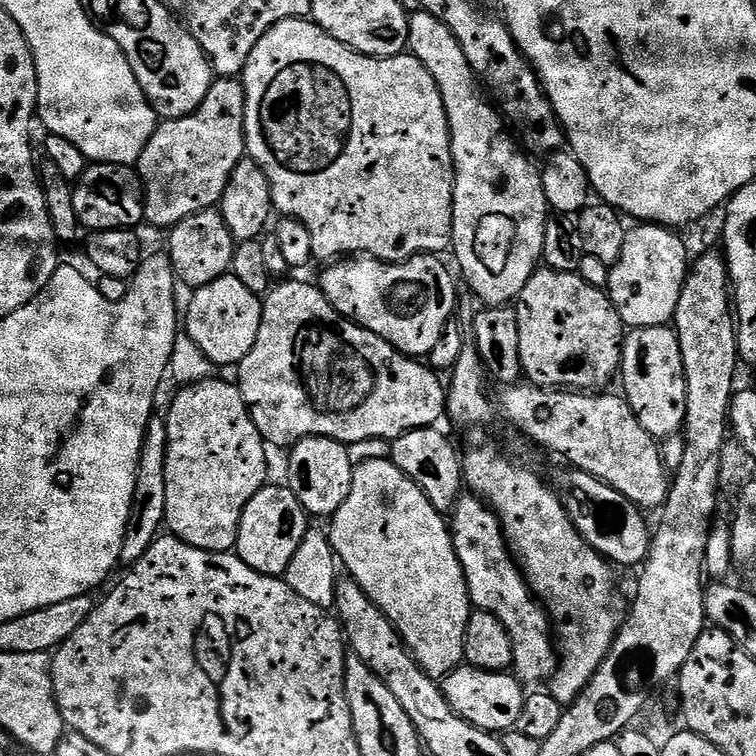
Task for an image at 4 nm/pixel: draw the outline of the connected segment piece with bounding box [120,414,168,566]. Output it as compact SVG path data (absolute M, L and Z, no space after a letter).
M153 415L144 435L144 445L140 451L140 465L134 482L134 498L130 506L130 518L126 522L126 534L122 538L120 564L131 566L143 560L152 545L157 543L165 527L166 514L166 450L168 449L168 422L163 415Z

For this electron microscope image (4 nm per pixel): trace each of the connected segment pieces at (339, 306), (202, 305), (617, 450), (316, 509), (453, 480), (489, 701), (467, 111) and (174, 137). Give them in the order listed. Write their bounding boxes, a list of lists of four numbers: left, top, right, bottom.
[[318,254,458,358],[182,274,263,366],[498,382,670,510],[286,436,354,517],[390,427,465,514],[442,666,526,734],[408,9,550,305],[138,78,246,230]]

